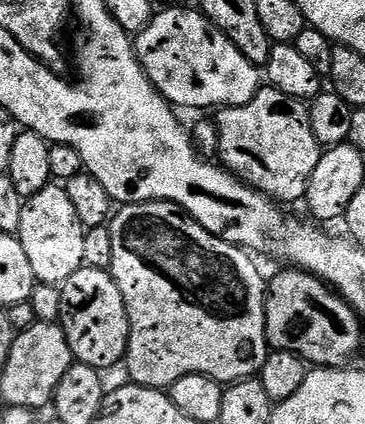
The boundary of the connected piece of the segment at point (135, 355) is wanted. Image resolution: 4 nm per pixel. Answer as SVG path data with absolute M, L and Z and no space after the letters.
M128 202L114 211L109 223L113 236L113 260L110 272L115 278L117 288L121 288L121 296L125 300L125 308L129 312L129 348L125 359L127 374L137 386L147 386L150 390L170 388L181 376L200 374L213 380L230 384L243 382L246 378L254 378L265 364L269 347L267 344L267 286L263 274L255 267L256 259L242 246L234 246L209 232L196 218L180 208L176 202Z

